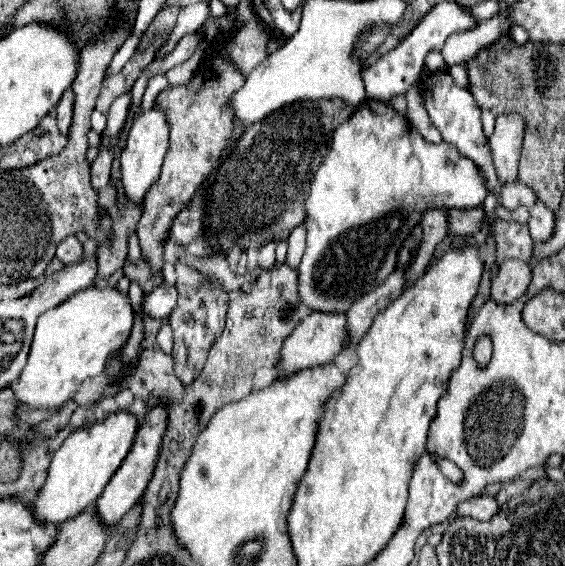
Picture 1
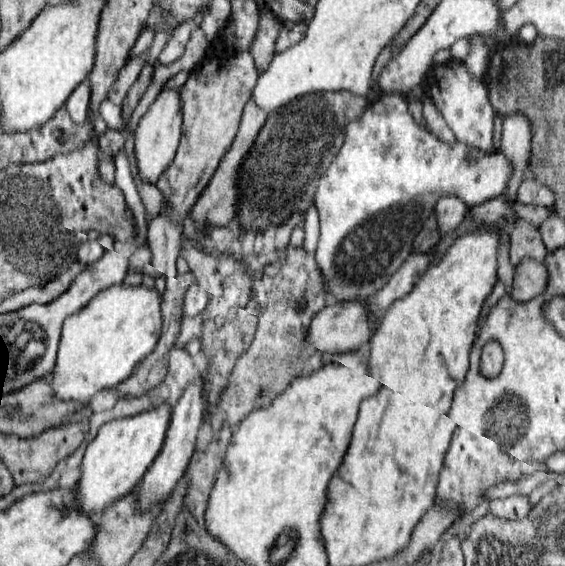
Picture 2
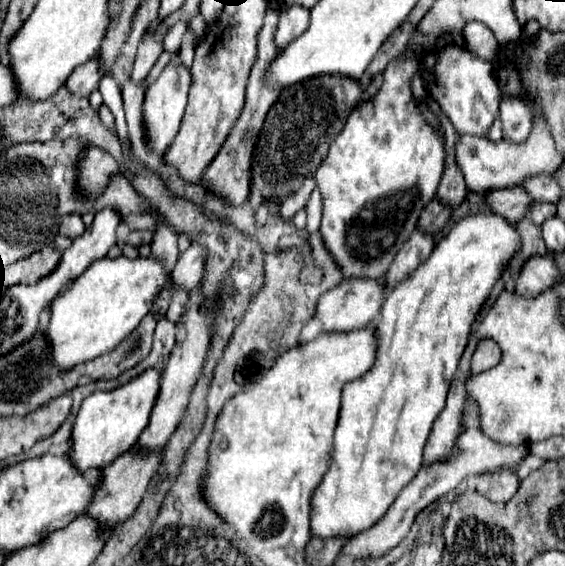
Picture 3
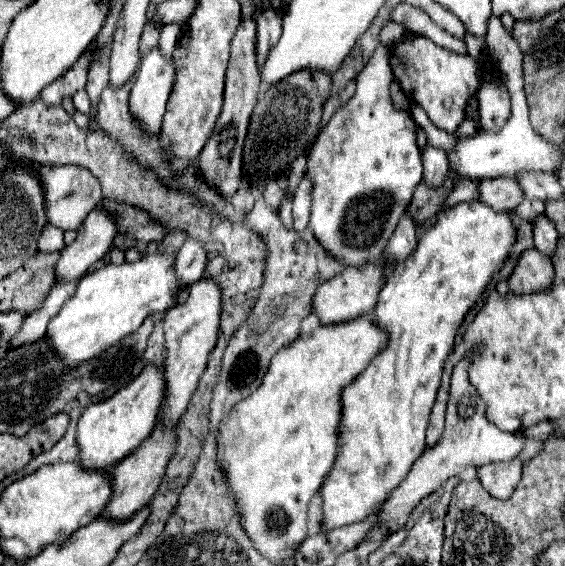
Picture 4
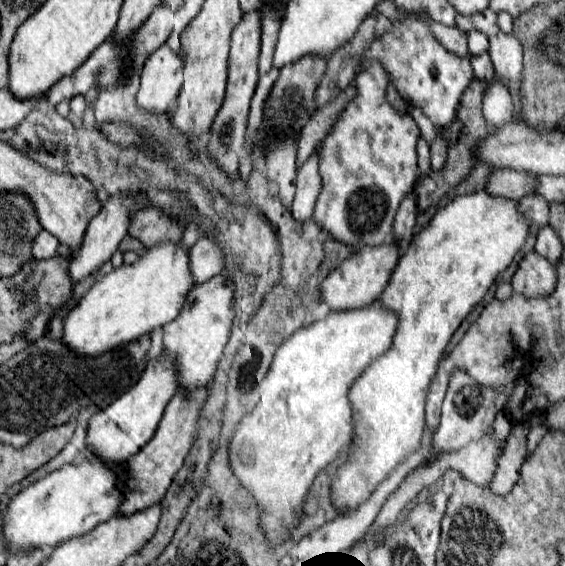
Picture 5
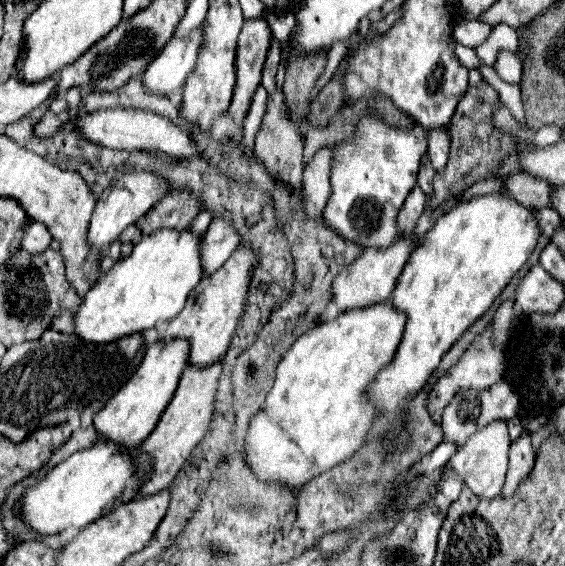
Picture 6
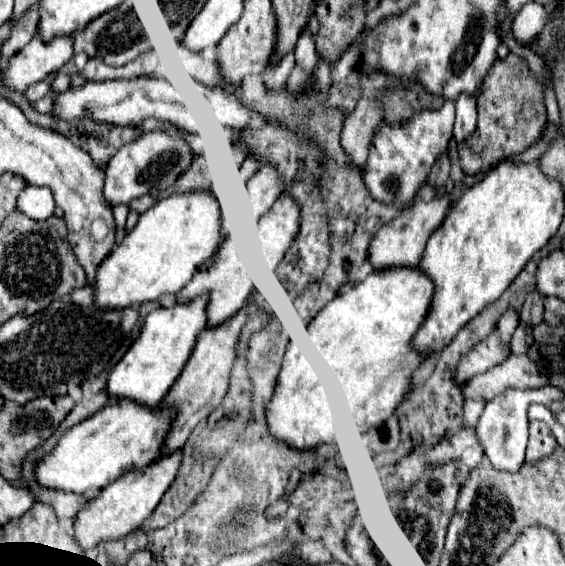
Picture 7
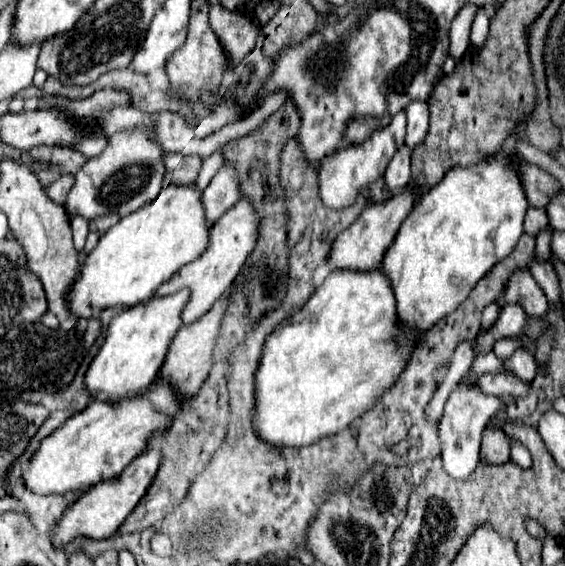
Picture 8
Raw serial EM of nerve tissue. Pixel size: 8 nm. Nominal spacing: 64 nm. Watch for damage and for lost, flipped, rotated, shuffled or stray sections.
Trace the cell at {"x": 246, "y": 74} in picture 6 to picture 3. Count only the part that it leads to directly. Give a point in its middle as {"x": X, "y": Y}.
{"x": 228, "y": 176}

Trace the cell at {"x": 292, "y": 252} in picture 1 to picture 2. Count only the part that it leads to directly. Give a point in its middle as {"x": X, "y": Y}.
{"x": 312, "y": 219}

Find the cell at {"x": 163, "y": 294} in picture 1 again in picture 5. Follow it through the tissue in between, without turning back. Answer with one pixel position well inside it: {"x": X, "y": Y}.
{"x": 207, "y": 260}

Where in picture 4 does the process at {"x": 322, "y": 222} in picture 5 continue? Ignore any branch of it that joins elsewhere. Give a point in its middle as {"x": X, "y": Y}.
{"x": 365, "y": 166}

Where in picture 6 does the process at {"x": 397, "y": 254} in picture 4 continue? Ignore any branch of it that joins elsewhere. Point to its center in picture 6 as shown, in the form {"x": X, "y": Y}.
{"x": 411, "y": 212}

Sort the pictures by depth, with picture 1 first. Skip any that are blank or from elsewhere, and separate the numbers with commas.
1, 2, 3, 4, 5, 6, 7, 8

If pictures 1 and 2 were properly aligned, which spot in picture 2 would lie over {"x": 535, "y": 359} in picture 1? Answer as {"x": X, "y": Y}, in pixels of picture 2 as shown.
{"x": 547, "y": 352}

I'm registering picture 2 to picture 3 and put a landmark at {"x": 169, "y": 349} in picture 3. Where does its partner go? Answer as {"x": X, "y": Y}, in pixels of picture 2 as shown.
{"x": 186, "y": 374}

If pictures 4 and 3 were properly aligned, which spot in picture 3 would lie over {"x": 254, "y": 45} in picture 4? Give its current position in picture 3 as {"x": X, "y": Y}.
{"x": 279, "y": 43}

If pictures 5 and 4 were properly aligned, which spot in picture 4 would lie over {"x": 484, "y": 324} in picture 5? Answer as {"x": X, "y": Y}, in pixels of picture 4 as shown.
{"x": 485, "y": 330}

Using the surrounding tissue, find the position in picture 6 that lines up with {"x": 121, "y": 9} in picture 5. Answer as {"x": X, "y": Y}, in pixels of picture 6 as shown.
{"x": 120, "y": 3}

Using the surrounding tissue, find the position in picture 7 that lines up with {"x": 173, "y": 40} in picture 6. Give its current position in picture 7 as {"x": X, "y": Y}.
{"x": 202, "y": 5}

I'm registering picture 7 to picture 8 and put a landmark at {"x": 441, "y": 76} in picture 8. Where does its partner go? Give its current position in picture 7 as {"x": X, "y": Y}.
{"x": 492, "y": 66}

